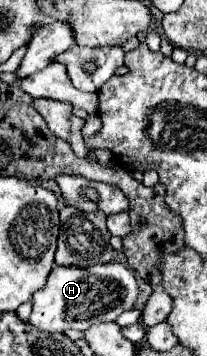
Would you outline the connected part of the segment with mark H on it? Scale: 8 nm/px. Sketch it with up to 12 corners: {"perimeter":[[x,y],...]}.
{"perimeter":[[120,262],[54,266],[32,296],[48,332],[116,322],[138,300]]}

